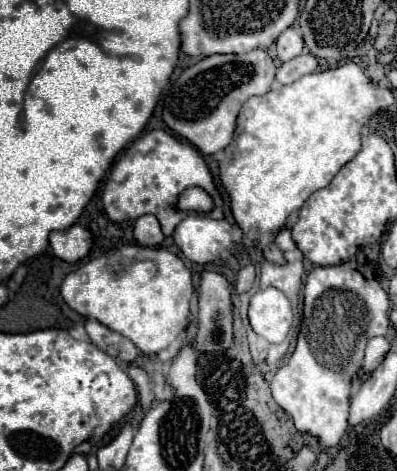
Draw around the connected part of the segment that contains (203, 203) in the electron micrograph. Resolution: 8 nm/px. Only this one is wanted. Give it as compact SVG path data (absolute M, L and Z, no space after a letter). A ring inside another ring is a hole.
M189 188L179 196L181 210L193 210L193 212L209 212L213 208L213 202L209 200L209 194L201 188Z

